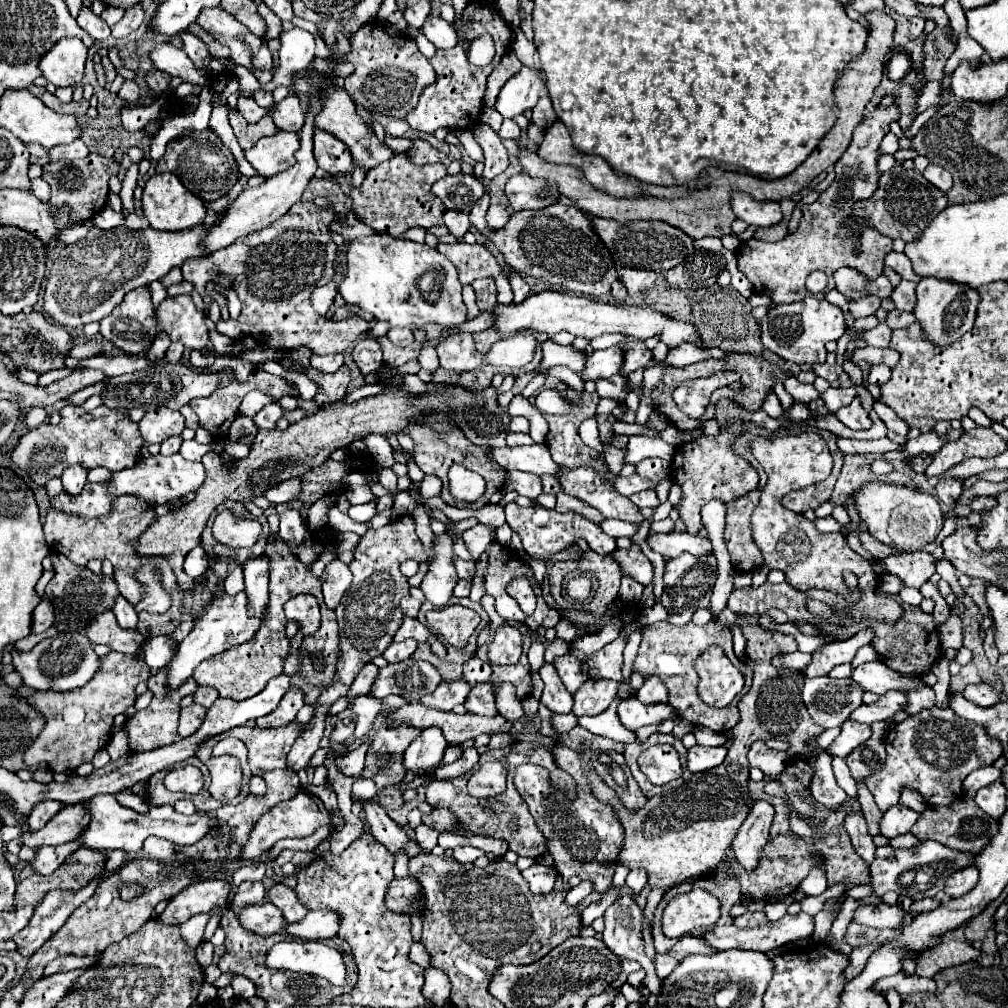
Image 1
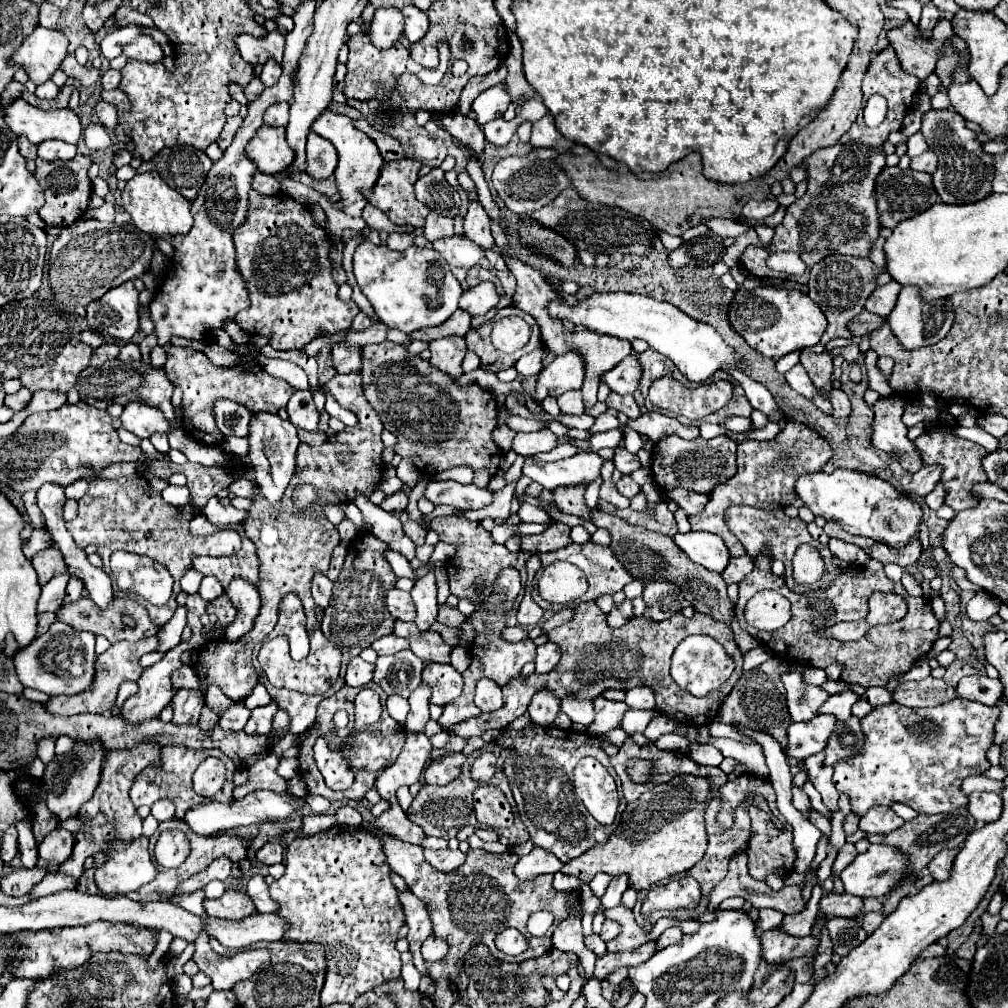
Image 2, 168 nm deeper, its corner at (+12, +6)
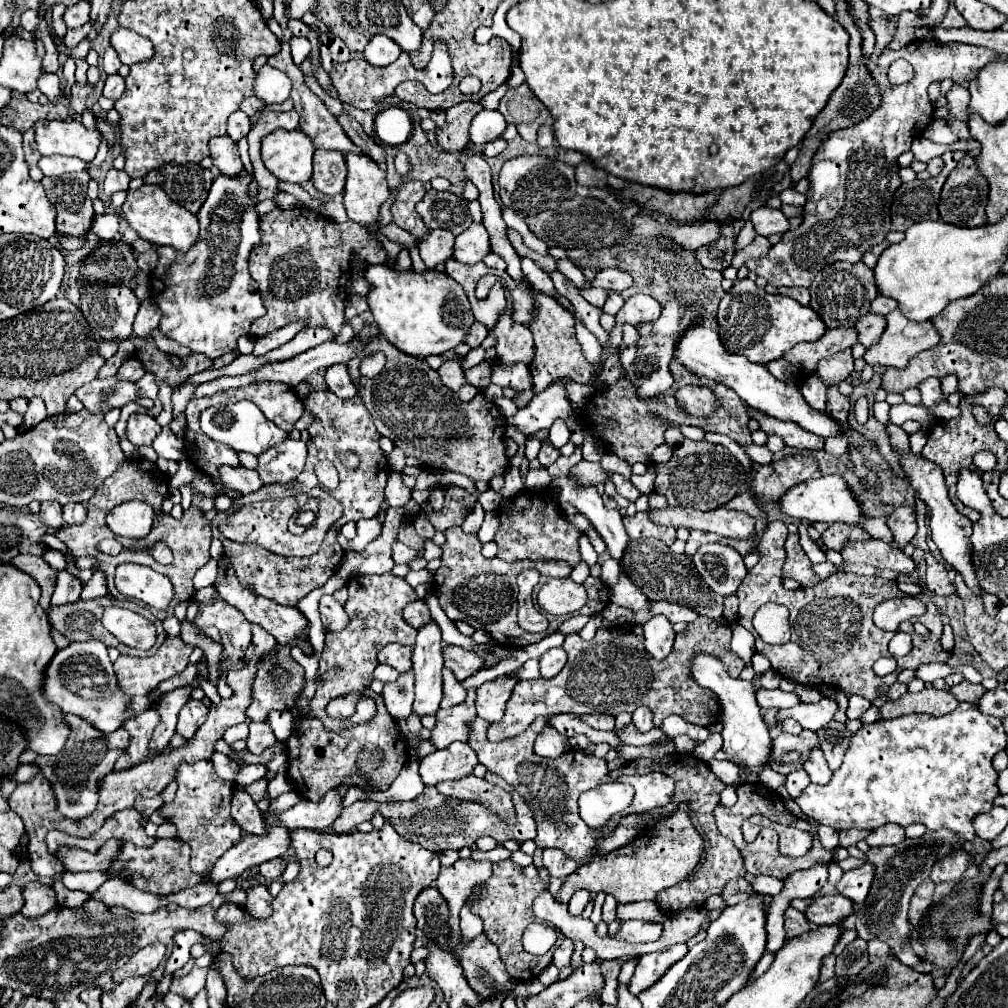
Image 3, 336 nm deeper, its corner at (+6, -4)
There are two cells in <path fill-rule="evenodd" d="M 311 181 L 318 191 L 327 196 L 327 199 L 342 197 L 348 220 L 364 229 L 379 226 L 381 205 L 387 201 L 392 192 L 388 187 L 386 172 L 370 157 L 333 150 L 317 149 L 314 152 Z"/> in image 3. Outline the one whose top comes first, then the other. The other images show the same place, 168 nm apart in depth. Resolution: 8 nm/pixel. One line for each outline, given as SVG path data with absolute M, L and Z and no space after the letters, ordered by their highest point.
M325 149L314 152L311 181L327 199L342 197L346 179L347 163L344 153Z
M345 154L347 179L342 194L348 220L359 227L379 226L380 208L391 195L386 172L370 157Z

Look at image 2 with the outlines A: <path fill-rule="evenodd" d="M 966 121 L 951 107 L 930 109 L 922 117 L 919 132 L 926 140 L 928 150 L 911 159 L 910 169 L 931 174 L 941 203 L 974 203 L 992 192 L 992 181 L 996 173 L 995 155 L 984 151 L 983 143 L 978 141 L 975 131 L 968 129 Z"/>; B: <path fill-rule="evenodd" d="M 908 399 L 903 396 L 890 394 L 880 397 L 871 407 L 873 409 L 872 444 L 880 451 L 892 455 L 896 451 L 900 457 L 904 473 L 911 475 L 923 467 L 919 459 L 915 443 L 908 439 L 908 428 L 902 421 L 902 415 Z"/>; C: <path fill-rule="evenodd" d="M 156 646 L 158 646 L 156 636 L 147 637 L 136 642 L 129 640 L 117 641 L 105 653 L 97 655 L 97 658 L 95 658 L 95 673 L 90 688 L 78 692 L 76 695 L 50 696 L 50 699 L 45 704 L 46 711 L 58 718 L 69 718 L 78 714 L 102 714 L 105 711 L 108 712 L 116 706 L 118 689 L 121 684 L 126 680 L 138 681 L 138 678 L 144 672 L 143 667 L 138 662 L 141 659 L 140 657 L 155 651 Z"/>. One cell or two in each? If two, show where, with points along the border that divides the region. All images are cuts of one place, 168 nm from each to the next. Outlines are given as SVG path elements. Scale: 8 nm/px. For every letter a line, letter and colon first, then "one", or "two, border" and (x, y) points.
A: two, border (928, 150), (931, 150), (936, 156), (935, 170), (931, 174)
B: one
C: one

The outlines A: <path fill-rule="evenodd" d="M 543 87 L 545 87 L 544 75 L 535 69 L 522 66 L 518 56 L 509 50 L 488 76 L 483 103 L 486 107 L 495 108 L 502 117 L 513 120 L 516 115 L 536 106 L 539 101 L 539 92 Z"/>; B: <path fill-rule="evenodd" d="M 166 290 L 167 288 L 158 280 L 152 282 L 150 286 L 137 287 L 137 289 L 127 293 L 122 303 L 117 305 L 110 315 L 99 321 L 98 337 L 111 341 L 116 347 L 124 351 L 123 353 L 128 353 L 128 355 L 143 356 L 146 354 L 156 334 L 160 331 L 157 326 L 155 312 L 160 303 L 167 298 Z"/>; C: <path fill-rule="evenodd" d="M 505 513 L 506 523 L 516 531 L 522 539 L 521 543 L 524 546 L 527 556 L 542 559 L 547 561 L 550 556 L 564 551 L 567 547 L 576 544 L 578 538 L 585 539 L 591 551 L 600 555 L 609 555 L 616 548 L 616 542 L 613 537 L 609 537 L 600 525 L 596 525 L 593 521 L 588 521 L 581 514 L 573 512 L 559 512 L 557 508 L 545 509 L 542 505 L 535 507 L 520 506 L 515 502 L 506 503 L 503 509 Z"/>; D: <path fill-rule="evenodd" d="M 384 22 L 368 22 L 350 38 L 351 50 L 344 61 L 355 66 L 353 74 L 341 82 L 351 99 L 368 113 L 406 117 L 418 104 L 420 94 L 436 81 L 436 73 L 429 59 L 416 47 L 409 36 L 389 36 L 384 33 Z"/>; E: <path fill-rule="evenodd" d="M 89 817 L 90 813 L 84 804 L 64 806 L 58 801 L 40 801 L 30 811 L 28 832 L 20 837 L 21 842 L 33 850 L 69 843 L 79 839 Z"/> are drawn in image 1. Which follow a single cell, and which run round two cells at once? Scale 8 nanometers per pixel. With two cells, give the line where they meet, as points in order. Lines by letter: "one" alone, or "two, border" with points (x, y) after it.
A: two, border (523, 66), (501, 87), (497, 93), (495, 107)
B: two, border (149, 286), (151, 304), (155, 311)
C: one
D: one
E: two, border (63, 805), (38, 830), (28, 832)

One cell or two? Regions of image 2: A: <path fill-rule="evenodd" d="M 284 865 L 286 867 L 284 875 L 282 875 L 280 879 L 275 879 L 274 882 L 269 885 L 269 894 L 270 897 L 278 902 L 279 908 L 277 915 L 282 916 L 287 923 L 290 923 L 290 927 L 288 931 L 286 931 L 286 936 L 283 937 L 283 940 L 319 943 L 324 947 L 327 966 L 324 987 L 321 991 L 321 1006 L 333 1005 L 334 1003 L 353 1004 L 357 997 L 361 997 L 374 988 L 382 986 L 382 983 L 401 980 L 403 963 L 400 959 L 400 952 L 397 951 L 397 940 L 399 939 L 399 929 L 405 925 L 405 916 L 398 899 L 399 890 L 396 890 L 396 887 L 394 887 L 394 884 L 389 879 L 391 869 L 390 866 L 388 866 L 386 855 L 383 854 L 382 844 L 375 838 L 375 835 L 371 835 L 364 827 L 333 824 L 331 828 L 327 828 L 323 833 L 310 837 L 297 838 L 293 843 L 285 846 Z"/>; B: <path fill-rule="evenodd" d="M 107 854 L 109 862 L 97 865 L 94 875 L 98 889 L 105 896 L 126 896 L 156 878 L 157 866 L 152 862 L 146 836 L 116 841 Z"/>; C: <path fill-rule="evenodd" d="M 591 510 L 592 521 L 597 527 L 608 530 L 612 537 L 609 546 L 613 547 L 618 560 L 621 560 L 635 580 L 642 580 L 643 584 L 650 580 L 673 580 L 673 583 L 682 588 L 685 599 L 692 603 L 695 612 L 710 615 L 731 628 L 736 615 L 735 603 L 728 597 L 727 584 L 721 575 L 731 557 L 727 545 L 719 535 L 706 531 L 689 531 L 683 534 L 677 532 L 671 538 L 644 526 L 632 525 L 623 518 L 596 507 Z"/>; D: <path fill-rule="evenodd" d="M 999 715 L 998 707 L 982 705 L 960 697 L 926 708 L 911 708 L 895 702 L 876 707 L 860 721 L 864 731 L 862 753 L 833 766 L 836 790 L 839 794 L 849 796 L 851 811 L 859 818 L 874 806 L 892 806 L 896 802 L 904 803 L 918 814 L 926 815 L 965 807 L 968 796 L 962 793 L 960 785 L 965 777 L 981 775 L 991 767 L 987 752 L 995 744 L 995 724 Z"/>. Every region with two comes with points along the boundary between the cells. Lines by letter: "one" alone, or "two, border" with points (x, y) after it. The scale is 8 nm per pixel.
A: one
B: one
C: two, border (670, 538), (691, 560), (720, 574)
D: one

